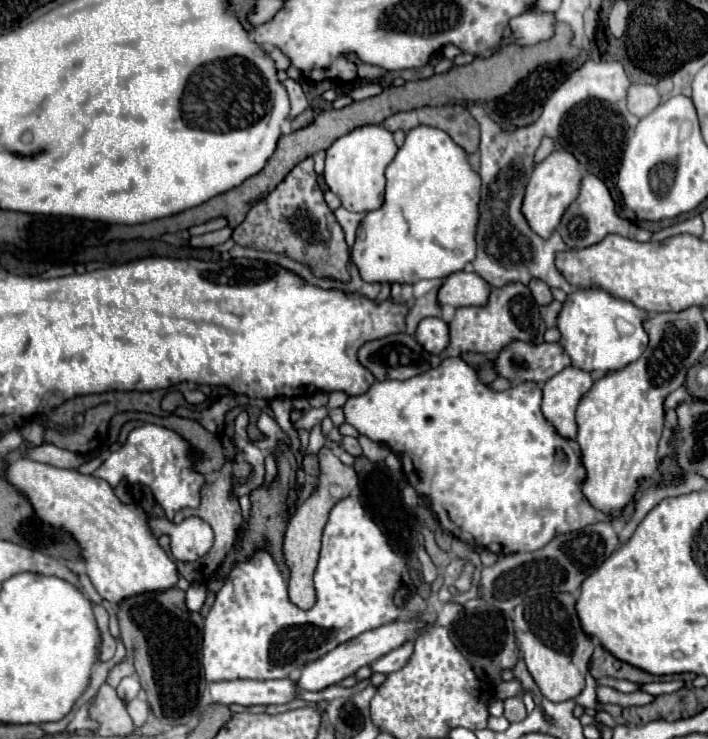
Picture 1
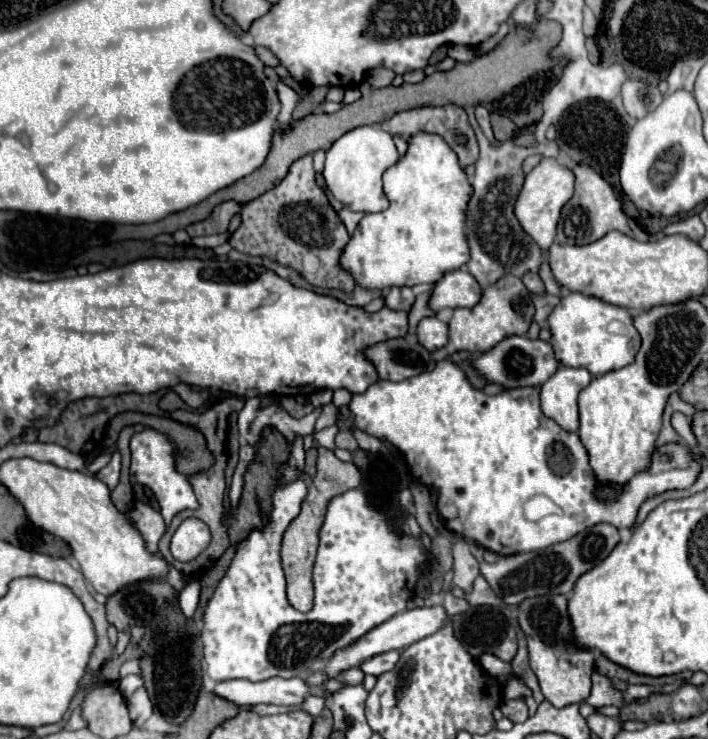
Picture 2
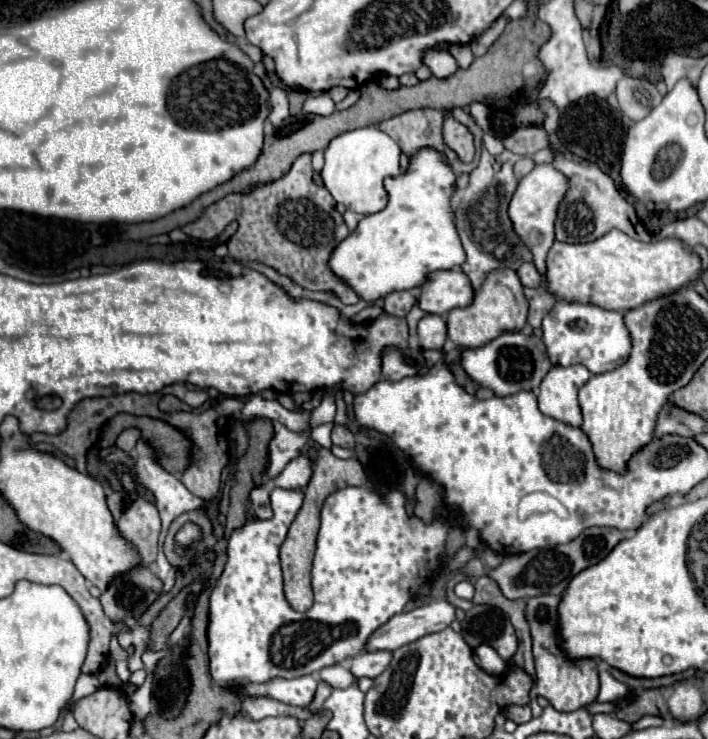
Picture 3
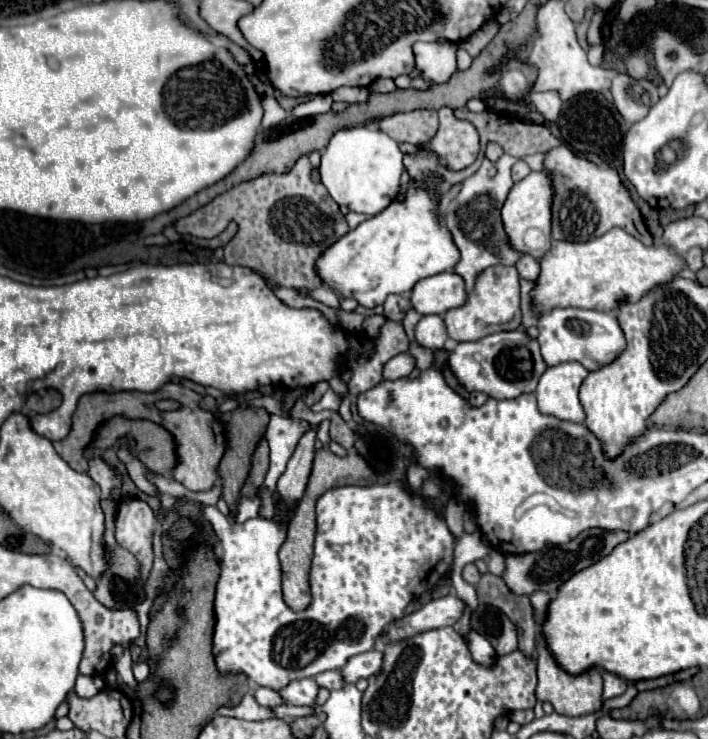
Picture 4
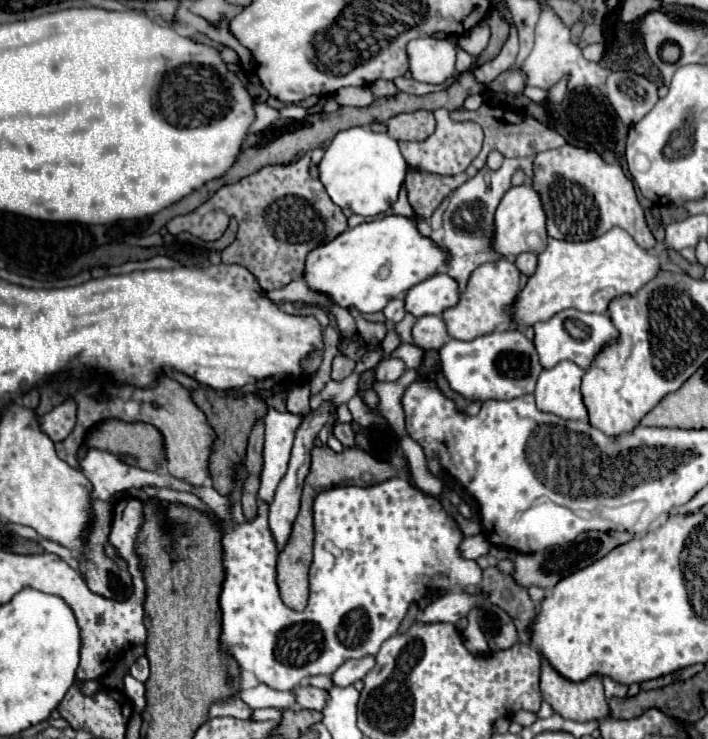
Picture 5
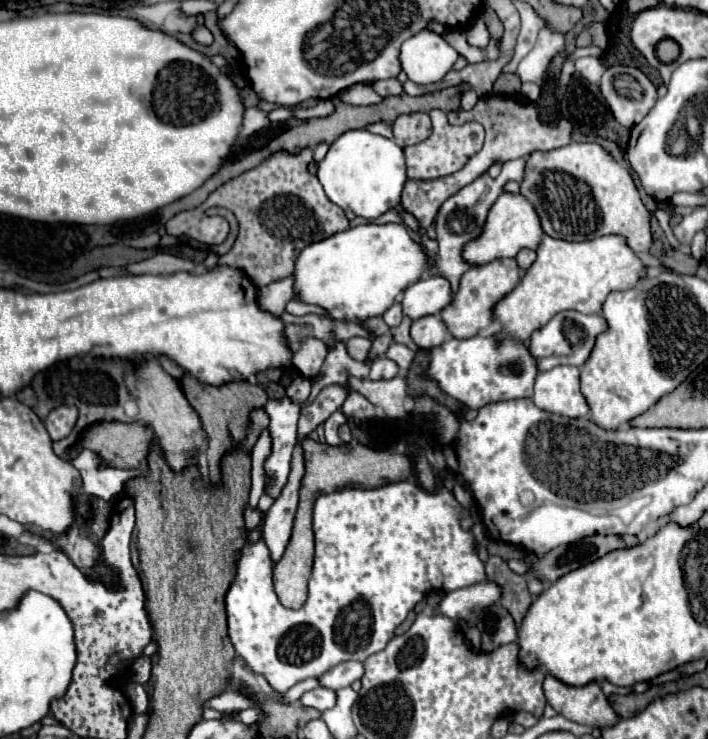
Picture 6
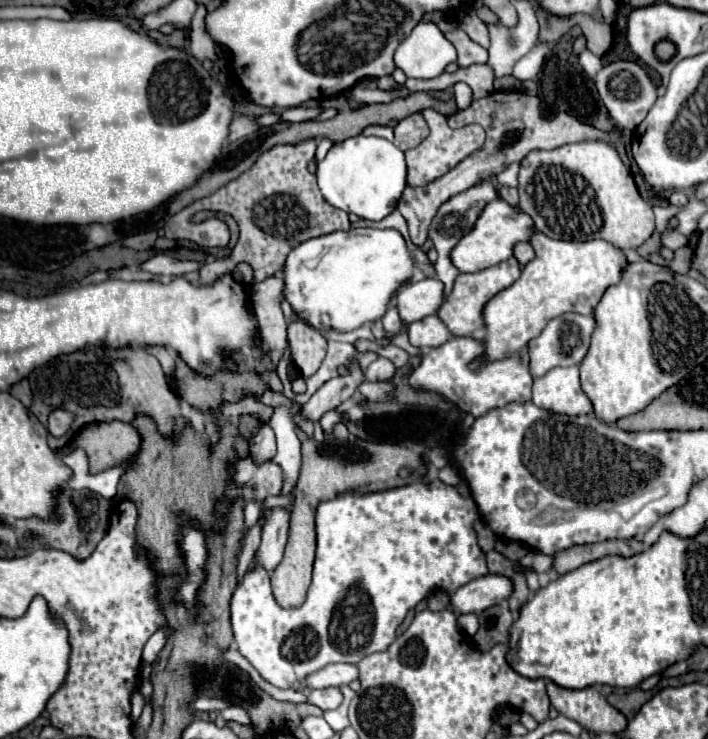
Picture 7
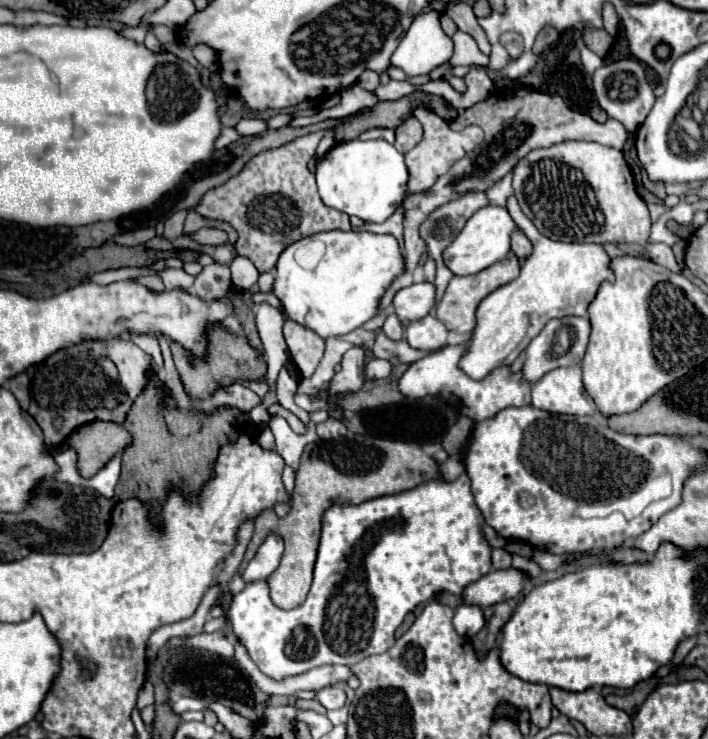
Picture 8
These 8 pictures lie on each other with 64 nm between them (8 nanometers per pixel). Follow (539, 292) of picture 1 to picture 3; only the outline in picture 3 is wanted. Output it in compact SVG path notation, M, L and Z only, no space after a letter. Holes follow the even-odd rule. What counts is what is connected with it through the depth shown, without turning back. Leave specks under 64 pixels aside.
M522 264L520 268L518 268L518 276L520 276L520 280L522 280L522 284L524 286L540 286L540 280L542 280L542 276L540 276L540 272L536 270L536 266L534 264Z

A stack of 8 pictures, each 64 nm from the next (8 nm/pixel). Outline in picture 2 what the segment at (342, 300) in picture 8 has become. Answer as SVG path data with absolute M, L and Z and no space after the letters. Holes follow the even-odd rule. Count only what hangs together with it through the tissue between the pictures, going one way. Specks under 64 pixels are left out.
M416 134L408 144L406 156L384 172L384 192L390 206L378 214L366 214L346 244L344 256L340 256L340 268L352 274L356 284L362 288L376 288L380 292L392 286L412 288L416 284L434 284L442 274L458 270L468 262L470 254L464 236L464 210L472 194L472 186L464 168L460 168L456 154L440 136Z

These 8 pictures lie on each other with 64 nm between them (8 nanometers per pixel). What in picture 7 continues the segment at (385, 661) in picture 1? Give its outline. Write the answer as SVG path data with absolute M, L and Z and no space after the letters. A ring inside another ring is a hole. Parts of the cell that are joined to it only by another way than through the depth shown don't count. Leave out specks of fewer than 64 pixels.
M328 664L320 672L308 674L302 684L306 690L312 688L328 688L328 686L344 686L358 678L358 668L354 664Z

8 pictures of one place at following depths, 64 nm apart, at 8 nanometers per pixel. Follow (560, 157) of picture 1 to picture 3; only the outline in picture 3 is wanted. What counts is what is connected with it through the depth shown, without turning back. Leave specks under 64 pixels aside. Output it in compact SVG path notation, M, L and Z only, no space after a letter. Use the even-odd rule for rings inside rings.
M542 164L542 166L536 166L528 176L524 176L518 182L518 188L508 206L508 216L516 228L516 234L520 236L520 240L524 240L524 244L528 244L528 250L534 254L534 264L541 273L544 284L546 284L546 252L554 242L556 208L566 188L568 188L566 178L558 170L554 170L552 164Z

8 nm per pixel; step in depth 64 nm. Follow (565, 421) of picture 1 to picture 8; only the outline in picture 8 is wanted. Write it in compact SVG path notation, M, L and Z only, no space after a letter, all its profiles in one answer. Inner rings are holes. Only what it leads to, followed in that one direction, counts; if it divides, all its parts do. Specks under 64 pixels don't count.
M566 366L548 372L532 386L532 406L552 414L596 414L596 404L582 384L582 368Z

